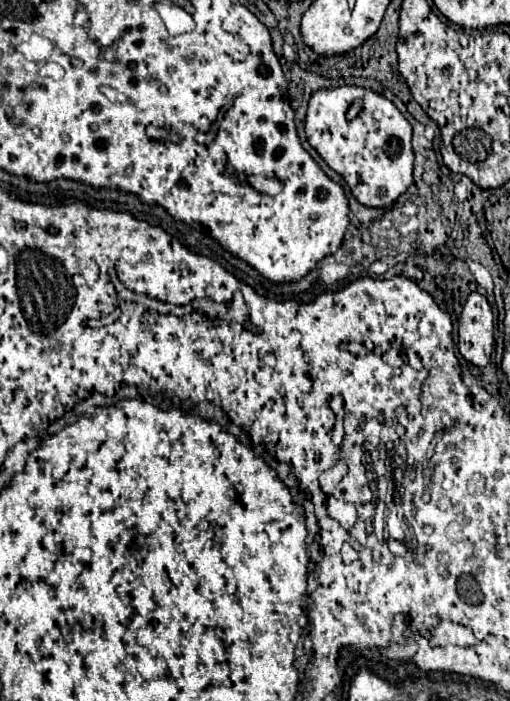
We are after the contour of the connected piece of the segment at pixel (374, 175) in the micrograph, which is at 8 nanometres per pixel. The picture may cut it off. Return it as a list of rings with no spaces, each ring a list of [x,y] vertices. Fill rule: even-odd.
[[[358,86],[318,90],[308,104],[306,138],[322,160],[346,180],[352,196],[368,208],[392,204],[412,184],[412,126],[380,94]]]

